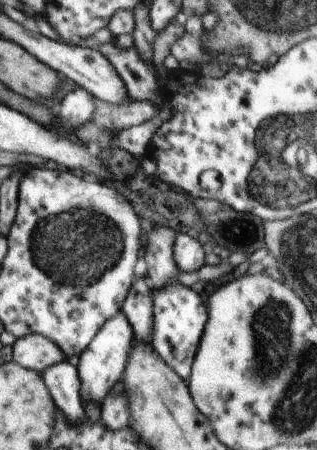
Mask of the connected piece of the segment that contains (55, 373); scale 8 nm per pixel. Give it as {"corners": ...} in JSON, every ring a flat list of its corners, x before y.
{"corners":[[68,360,52,364,42,372,45,384,57,408,64,413,70,425,79,427,86,422,80,397,81,383,77,367]]}

